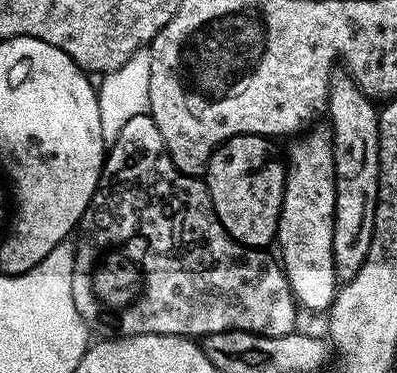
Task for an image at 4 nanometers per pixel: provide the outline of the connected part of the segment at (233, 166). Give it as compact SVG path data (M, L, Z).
M239 134L223 143L211 157L205 171L207 191L211 193L211 202L215 206L221 224L230 238L243 246L267 248L276 241L279 233L279 213L283 207L283 184L285 166L271 155L267 147L268 139L262 134Z

